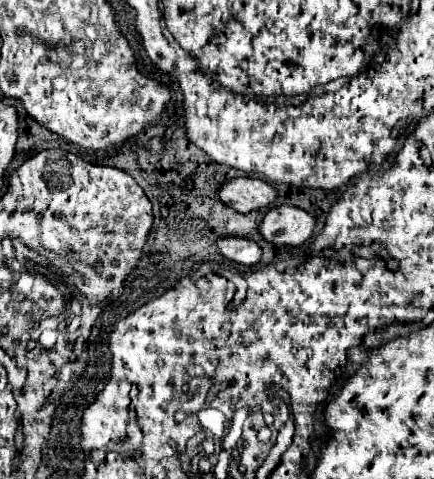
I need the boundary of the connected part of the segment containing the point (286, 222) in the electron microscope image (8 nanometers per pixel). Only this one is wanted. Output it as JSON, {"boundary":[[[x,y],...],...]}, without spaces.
{"boundary":[[[278,205],[272,207],[262,223],[260,233],[266,241],[274,245],[300,247],[314,231],[314,219],[300,207]]]}

